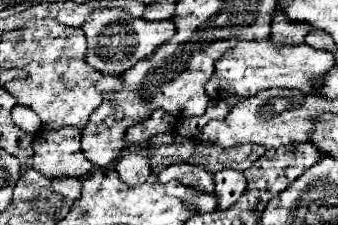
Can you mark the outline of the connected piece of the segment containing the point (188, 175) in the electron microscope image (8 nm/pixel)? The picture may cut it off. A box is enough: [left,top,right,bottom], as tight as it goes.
[156,163,214,193]

